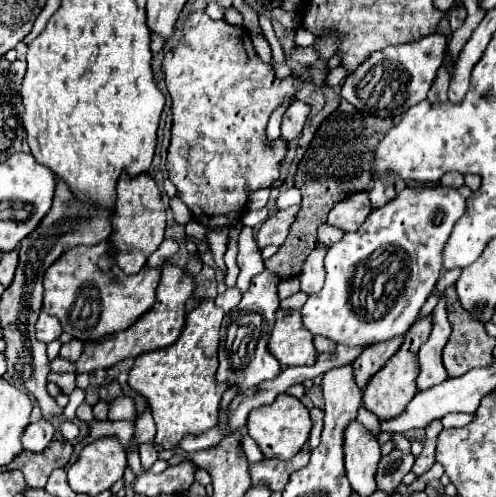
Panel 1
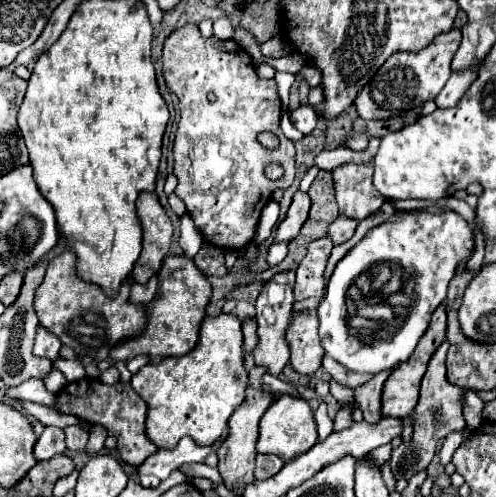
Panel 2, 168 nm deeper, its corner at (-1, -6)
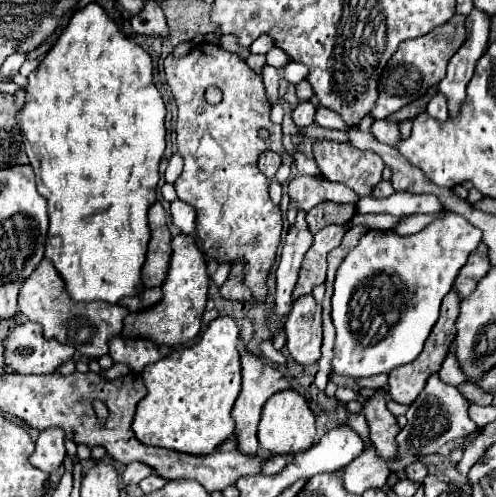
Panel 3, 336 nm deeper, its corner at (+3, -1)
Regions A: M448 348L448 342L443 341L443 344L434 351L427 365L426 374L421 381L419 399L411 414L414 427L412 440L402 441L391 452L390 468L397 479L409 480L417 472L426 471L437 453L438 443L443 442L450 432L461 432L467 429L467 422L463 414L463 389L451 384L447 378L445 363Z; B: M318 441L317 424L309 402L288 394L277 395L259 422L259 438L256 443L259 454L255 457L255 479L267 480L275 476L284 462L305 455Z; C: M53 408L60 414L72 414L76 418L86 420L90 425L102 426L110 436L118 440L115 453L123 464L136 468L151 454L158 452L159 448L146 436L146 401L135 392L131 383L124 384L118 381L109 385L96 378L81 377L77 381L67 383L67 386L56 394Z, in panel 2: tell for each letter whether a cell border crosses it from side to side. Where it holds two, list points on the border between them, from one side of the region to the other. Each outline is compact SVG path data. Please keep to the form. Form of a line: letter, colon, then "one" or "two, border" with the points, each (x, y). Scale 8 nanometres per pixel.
A: one
B: two, border (259, 453), (277, 455), (283, 462)
C: one

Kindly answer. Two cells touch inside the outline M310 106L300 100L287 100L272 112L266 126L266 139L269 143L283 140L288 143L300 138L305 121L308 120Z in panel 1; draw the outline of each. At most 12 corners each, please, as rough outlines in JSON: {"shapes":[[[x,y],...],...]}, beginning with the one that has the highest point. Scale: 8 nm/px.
{"shapes":[[[292,99],[282,116],[280,140],[300,138],[310,106]],[[292,100],[272,112],[266,126],[269,143],[280,139],[280,126],[284,110]]]}

